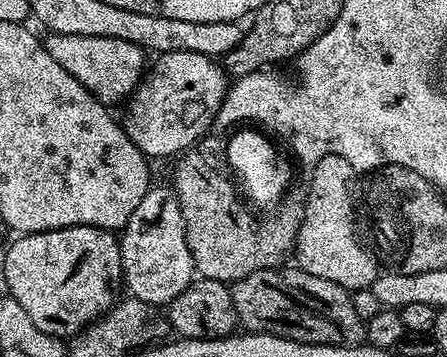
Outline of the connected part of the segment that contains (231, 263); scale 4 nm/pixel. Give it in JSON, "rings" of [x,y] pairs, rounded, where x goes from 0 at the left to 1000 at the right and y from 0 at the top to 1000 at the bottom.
{"rings":[[[443,417],[414,426],[398,451],[385,532],[403,563],[421,697],[430,709],[434,756],[450,779],[512,798],[537,776],[555,776],[555,765],[629,751],[647,714],[651,723],[685,594],[673,555],[633,555],[611,583],[613,613],[584,613],[532,560],[515,515],[517,493],[494,490]]]}

